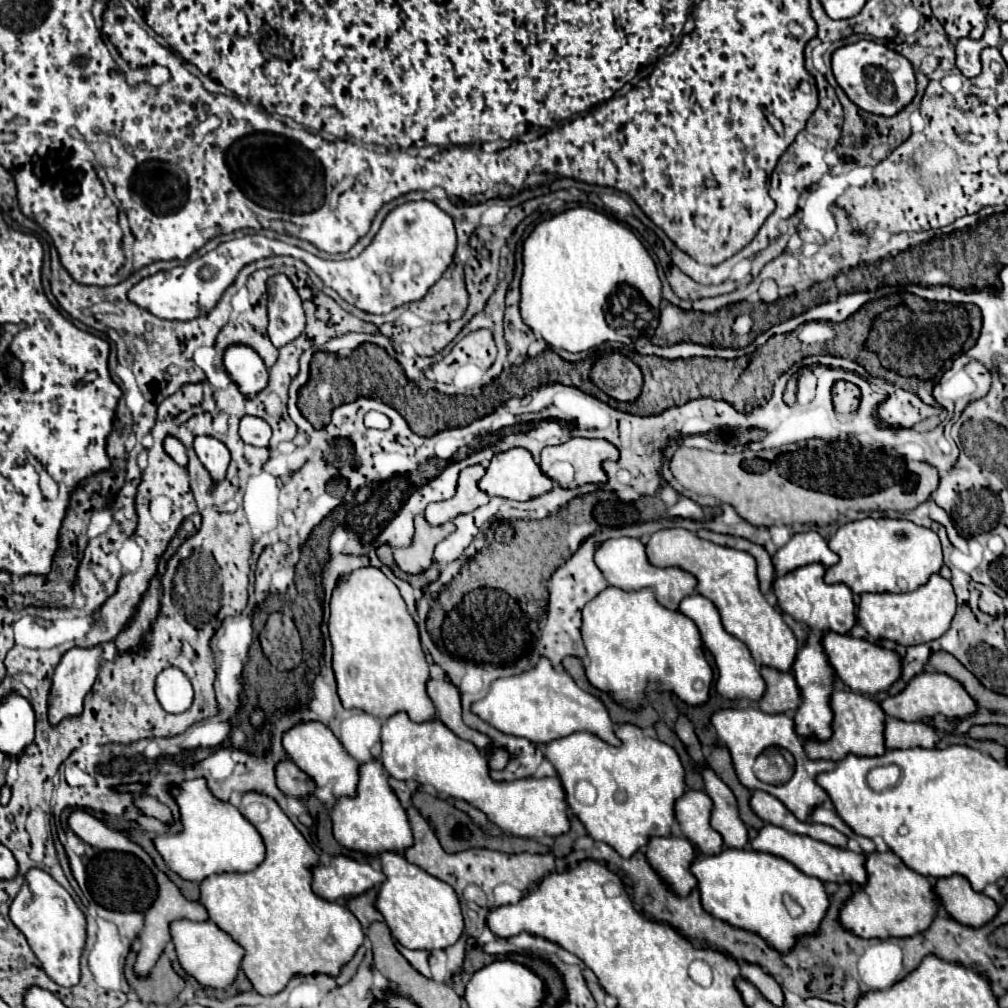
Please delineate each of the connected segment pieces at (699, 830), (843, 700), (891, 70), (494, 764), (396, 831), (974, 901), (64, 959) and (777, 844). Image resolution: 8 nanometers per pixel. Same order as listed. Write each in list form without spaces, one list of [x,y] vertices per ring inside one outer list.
[[[686,790],[684,796],[676,802],[676,822],[680,824],[682,834],[702,852],[718,854],[722,852],[722,836],[710,826],[712,800],[706,792]]]
[[[840,690],[832,692],[830,696],[830,708],[832,708],[832,736],[828,740],[818,740],[816,736],[804,738],[804,750],[806,756],[812,760],[832,760],[838,762],[846,758],[848,754],[854,756],[882,756],[886,752],[884,748],[884,712],[878,706],[878,702],[870,700],[864,694],[852,692],[852,690]]]
[[[858,40],[834,50],[832,74],[846,96],[862,110],[882,116],[894,116],[900,112],[916,94],[916,78],[912,64],[898,52],[876,44],[872,40]]]
[[[494,750],[490,756],[490,768],[494,770],[502,770],[508,764],[508,752],[504,750]]]
[[[378,760],[360,764],[358,792],[354,798],[342,796],[330,810],[334,826],[334,838],[348,850],[360,850],[366,854],[380,854],[386,850],[404,850],[412,844],[412,830],[404,808],[398,802],[394,788],[388,784],[388,774]]]
[[[958,874],[938,878],[934,892],[948,916],[970,928],[982,928],[998,912],[998,904],[992,898],[982,892],[974,892],[970,882]]]
[[[30,868],[24,884],[10,904],[12,924],[26,936],[44,972],[60,986],[74,986],[80,980],[80,956],[86,942],[86,918],[72,896],[44,870]]]
[[[764,824],[758,834],[750,840],[750,846],[758,852],[768,852],[774,856],[780,856],[788,862],[792,862],[798,870],[802,870],[806,876],[814,876],[822,882],[856,882],[864,884],[866,882],[866,870],[864,870],[864,854],[856,854],[844,848],[834,848],[826,842],[814,840],[810,836],[800,836],[792,834],[780,826],[774,824]]]

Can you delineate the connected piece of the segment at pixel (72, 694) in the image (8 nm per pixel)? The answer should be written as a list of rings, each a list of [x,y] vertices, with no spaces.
[[[96,644],[92,648],[70,648],[60,664],[56,666],[56,672],[54,672],[54,680],[52,680],[52,692],[50,692],[50,710],[48,710],[48,718],[50,718],[50,724],[58,724],[62,718],[66,716],[74,716],[74,714],[80,714],[82,712],[82,700],[84,696],[90,692],[96,676],[98,676],[98,670],[102,666],[102,646]]]

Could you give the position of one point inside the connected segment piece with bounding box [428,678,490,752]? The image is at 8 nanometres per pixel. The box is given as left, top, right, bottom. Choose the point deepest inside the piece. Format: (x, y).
(443, 693)

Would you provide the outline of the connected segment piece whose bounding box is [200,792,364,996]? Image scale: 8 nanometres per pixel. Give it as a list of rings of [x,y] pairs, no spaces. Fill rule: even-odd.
[[[246,792],[246,794],[242,796],[242,802],[240,802],[240,812],[242,812],[242,814],[246,816],[246,820],[250,820],[250,822],[254,824],[254,828],[256,828],[256,830],[258,830],[258,832],[262,834],[262,838],[264,838],[264,844],[266,844],[266,860],[264,860],[264,862],[262,862],[262,864],[258,866],[258,868],[254,868],[252,872],[244,872],[244,874],[228,874],[228,872],[222,872],[222,874],[212,874],[212,876],[208,876],[206,880],[202,880],[202,884],[200,884],[200,892],[202,892],[202,896],[200,896],[200,902],[202,902],[204,906],[206,906],[206,910],[208,910],[208,914],[210,914],[210,920],[212,920],[214,924],[218,924],[218,926],[220,926],[220,928],[222,928],[224,932],[228,932],[228,934],[230,934],[230,936],[232,936],[232,938],[234,938],[234,940],[236,940],[236,942],[238,942],[238,944],[240,944],[240,946],[244,948],[244,958],[242,958],[242,970],[244,970],[244,972],[246,972],[246,976],[250,978],[250,982],[252,982],[254,990],[256,990],[258,994],[262,994],[262,996],[272,996],[272,994],[280,992],[280,990],[282,990],[282,988],[284,988],[284,986],[288,984],[288,980],[290,980],[292,976],[296,976],[296,974],[316,974],[316,972],[322,972],[322,974],[330,974],[330,976],[336,976],[336,974],[340,972],[340,968],[342,968],[342,966],[344,966],[344,964],[346,964],[346,962],[348,962],[348,960],[350,960],[350,958],[354,956],[354,952],[358,950],[358,946],[360,946],[360,944],[364,942],[364,934],[362,934],[362,928],[360,928],[360,922],[356,920],[356,916],[354,916],[354,914],[352,914],[352,912],[350,912],[350,910],[348,910],[346,906],[342,906],[342,904],[338,904],[338,902],[330,902],[330,900],[324,900],[324,898],[320,898],[318,894],[314,894],[314,892],[312,892],[312,888],[310,888],[310,882],[312,882],[312,874],[310,874],[310,866],[316,866],[316,864],[318,864],[318,854],[316,854],[316,852],[314,852],[314,850],[312,850],[310,846],[308,846],[308,842],[304,840],[304,836],[302,836],[302,834],[298,832],[298,828],[296,828],[296,826],[294,826],[294,824],[290,822],[290,818],[288,818],[288,816],[284,814],[284,810],[282,810],[282,808],[280,808],[280,806],[276,804],[276,800],[272,800],[270,796],[262,796],[260,792]],[[254,802],[256,802],[256,804],[262,804],[262,806],[266,806],[266,810],[268,810],[268,812],[266,812],[266,816],[264,816],[262,820],[256,820],[256,818],[252,818],[252,820],[250,820],[250,818],[248,818],[248,812],[244,812],[244,810],[246,810],[246,806],[248,806],[248,804],[254,804]]]

